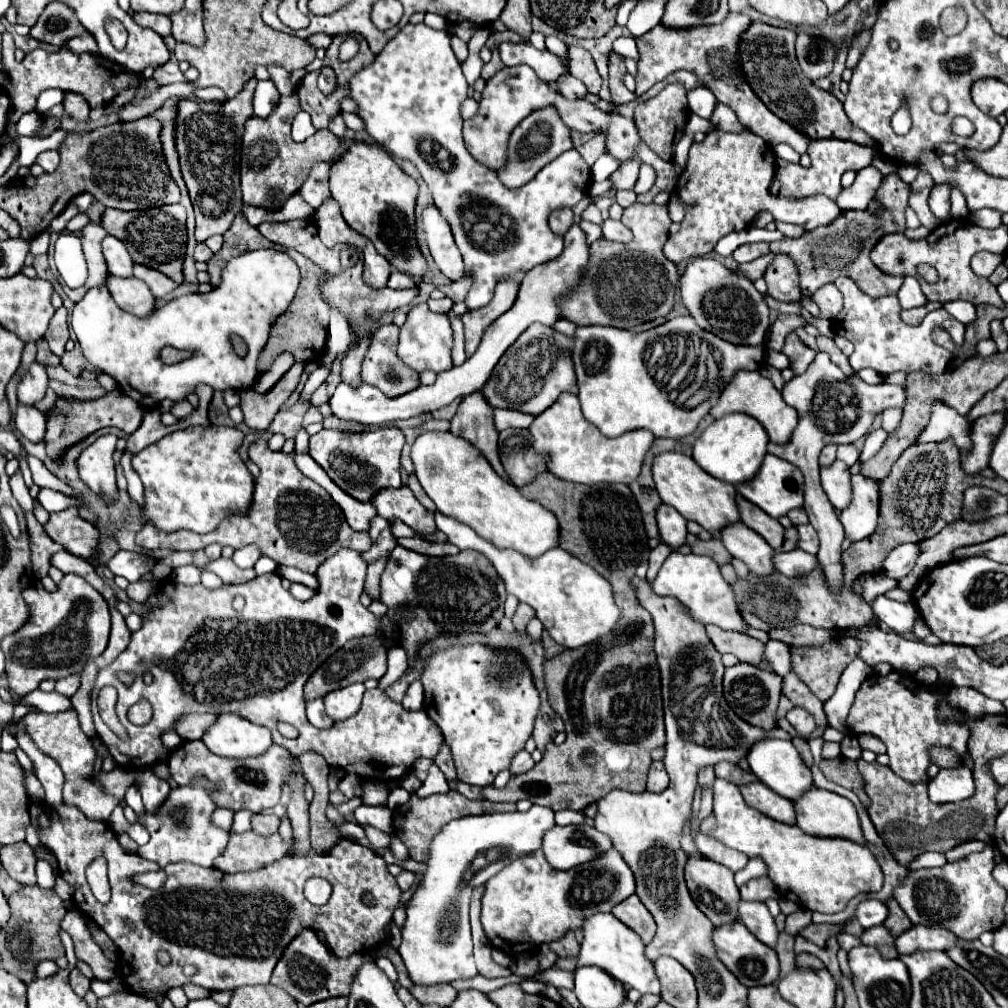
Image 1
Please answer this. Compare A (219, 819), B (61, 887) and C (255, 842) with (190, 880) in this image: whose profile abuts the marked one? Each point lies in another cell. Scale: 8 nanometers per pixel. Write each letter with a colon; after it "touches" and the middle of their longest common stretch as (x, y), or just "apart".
A: apart
B: touches (67, 881)
C: touches (249, 870)

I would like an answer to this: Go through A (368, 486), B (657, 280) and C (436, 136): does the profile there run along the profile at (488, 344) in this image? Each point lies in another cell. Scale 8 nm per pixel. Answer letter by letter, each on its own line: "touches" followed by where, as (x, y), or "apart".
A: touches (376, 426)
B: touches (574, 286)
C: touches (551, 259)

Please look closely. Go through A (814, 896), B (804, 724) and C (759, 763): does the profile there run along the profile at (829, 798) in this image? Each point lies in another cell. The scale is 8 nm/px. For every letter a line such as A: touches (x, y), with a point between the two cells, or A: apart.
A: touches (828, 837)
B: apart
C: touches (802, 793)

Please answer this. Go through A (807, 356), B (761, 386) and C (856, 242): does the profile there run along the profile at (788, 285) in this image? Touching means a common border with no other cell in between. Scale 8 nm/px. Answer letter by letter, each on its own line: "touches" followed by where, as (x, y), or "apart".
A: apart
B: apart
C: touches (796, 267)

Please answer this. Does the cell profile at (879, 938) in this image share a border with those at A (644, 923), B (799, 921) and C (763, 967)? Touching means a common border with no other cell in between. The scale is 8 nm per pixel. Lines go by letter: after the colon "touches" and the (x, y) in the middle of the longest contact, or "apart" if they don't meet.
A: apart
B: apart
C: apart

